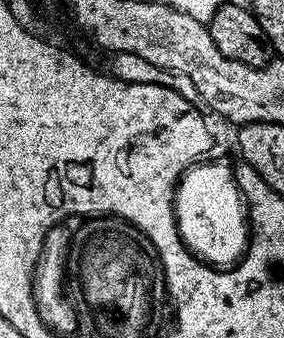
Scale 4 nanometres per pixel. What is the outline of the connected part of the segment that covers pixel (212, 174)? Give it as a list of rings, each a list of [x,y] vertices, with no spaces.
[[[202,162],[189,167],[173,197],[176,226],[189,250],[216,268],[235,265],[247,251],[250,228],[233,172],[224,164]]]

